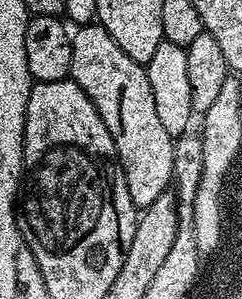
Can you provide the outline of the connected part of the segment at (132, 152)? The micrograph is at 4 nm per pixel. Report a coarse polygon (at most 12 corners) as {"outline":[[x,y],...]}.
{"outline":[[98,22],[72,32],[137,210],[169,191],[174,137],[145,65]]}

